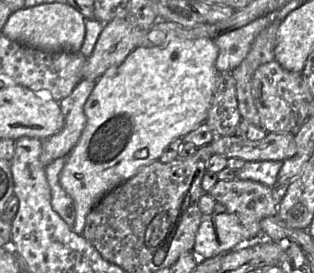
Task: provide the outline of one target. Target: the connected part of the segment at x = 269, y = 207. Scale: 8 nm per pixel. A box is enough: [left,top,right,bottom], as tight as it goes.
[208,178,283,241]

